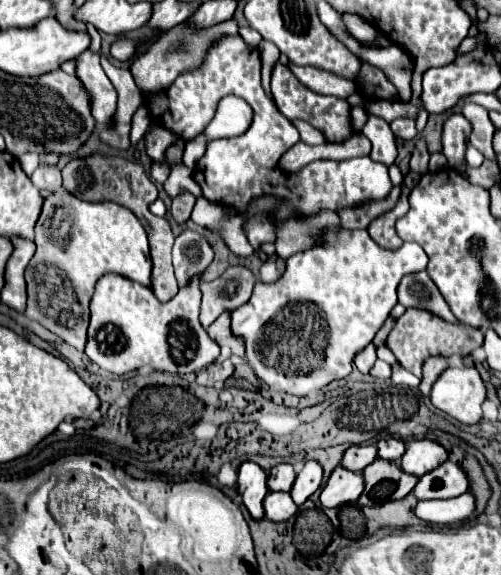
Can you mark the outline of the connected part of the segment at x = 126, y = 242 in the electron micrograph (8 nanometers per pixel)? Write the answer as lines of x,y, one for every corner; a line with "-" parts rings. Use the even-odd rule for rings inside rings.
39,166
31,180
41,190
47,190
49,198
35,226
37,252
25,270
27,308
23,314
83,352
87,344
89,302
99,276
117,272
135,282
151,284
147,234
129,208
115,202
87,202
67,192
57,166

